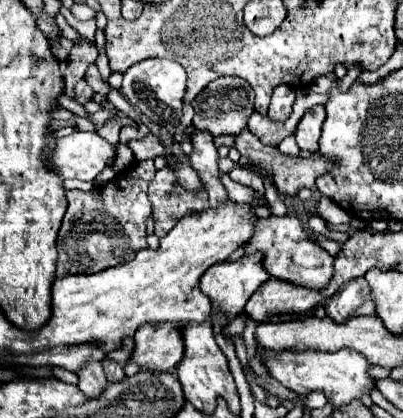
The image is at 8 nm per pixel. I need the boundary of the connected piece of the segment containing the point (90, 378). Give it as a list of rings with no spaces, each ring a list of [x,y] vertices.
[[[89,362],[81,372],[77,372],[77,376],[79,376],[77,388],[87,396],[99,396],[99,392],[103,392],[107,384],[101,362]]]

